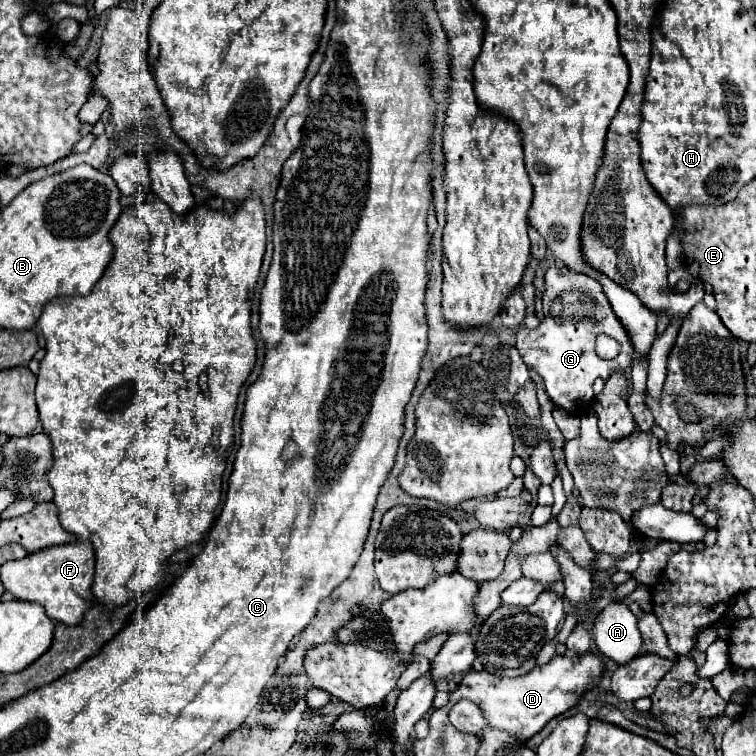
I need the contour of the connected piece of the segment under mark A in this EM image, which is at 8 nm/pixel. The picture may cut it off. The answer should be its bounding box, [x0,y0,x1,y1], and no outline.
[592,602,642,664]

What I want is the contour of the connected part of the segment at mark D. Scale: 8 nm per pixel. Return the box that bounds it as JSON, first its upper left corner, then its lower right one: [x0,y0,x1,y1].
[450,650,604,742]

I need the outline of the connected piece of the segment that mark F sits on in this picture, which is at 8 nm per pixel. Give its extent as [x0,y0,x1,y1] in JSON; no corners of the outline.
[2,540,96,626]

